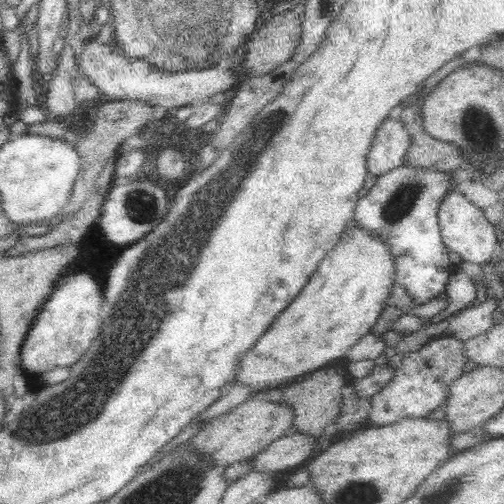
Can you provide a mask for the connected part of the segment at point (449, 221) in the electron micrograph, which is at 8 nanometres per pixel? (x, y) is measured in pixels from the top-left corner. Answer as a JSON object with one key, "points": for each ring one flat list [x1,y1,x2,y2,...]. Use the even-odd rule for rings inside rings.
{"points":[[452,190,443,196,439,204,438,218,444,246,456,252,463,261,475,262,482,266,498,255,499,246,494,225,484,217,483,209,474,206,462,193]]}

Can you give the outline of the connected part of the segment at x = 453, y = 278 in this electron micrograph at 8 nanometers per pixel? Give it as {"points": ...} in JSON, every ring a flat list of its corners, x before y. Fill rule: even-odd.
{"points":[[459,267,452,272,447,282,446,293,450,297,450,303,443,310,439,310,436,316,432,316,428,321,440,322,457,311,466,308,476,298,476,285,470,276]]}

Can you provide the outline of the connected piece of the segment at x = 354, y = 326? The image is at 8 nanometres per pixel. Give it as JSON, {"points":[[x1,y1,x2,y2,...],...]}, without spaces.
{"points":[[355,223,350,224,341,234,336,246,326,253,298,296,279,312,270,328,238,359,235,382,241,382,255,390,281,388,314,370,344,360,348,350,365,334,370,333,380,313,387,306,393,284,396,283,394,273,393,258,387,242,371,230,360,228]]}

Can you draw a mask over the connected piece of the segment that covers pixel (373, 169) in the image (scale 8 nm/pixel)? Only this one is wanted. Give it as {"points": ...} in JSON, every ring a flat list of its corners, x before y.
{"points":[[388,117,375,132,367,152,367,173,380,177,403,165,403,158,411,143,412,132,402,121]]}

